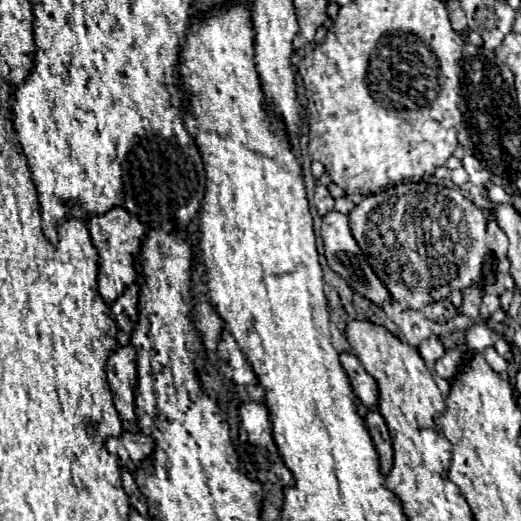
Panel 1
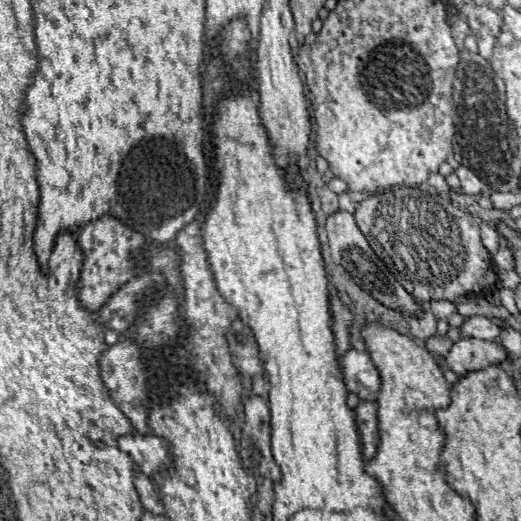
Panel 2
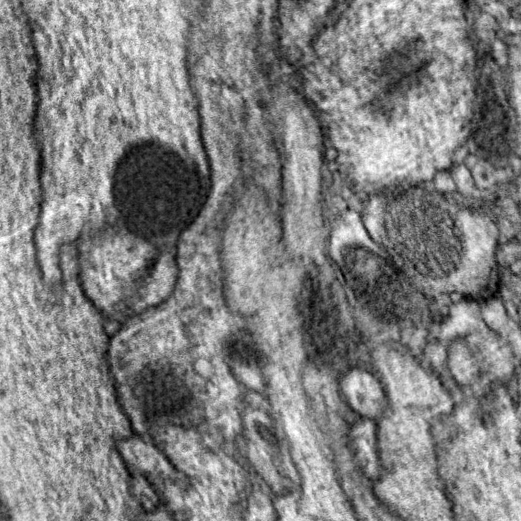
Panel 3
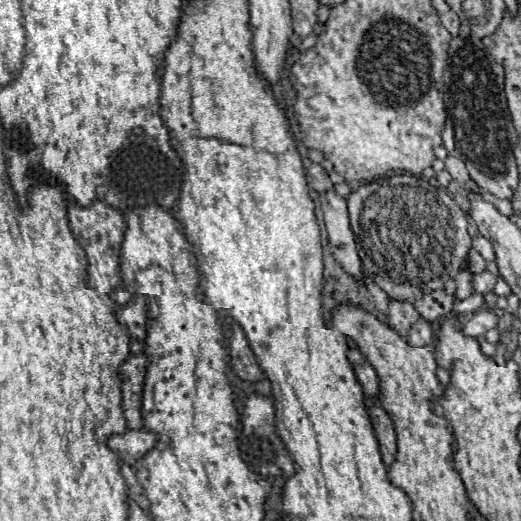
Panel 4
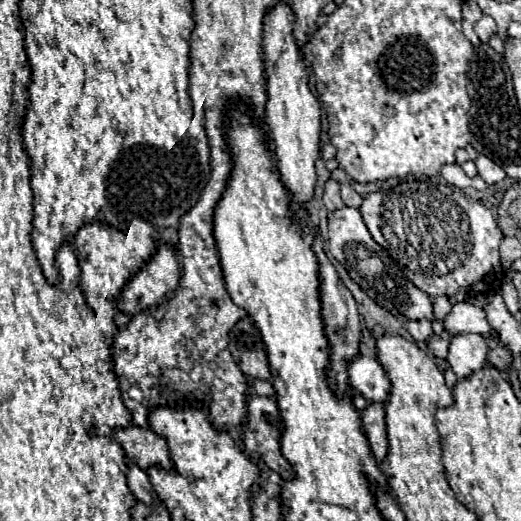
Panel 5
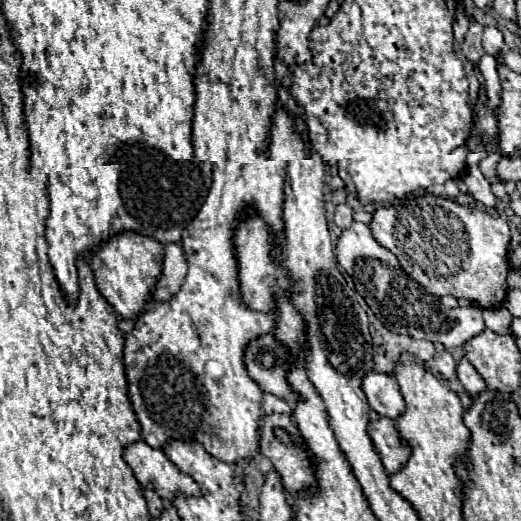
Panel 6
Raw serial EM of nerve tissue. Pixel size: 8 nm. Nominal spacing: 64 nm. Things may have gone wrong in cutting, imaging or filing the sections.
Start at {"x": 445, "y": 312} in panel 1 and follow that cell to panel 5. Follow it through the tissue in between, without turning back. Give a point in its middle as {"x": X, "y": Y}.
{"x": 442, "y": 306}

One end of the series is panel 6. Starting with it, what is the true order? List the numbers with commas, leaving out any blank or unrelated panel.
6, 3, 5, 2, 1, 4

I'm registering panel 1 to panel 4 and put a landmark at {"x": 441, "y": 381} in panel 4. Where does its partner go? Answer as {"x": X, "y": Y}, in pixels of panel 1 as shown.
{"x": 436, "y": 388}

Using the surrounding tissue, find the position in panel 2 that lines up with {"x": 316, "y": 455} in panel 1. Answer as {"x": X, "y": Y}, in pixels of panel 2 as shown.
{"x": 303, "y": 444}

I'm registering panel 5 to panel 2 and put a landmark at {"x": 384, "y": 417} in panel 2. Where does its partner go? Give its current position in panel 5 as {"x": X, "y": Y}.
{"x": 392, "y": 417}

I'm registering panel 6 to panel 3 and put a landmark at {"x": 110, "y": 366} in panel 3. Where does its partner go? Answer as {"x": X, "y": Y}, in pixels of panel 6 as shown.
{"x": 123, "y": 367}

